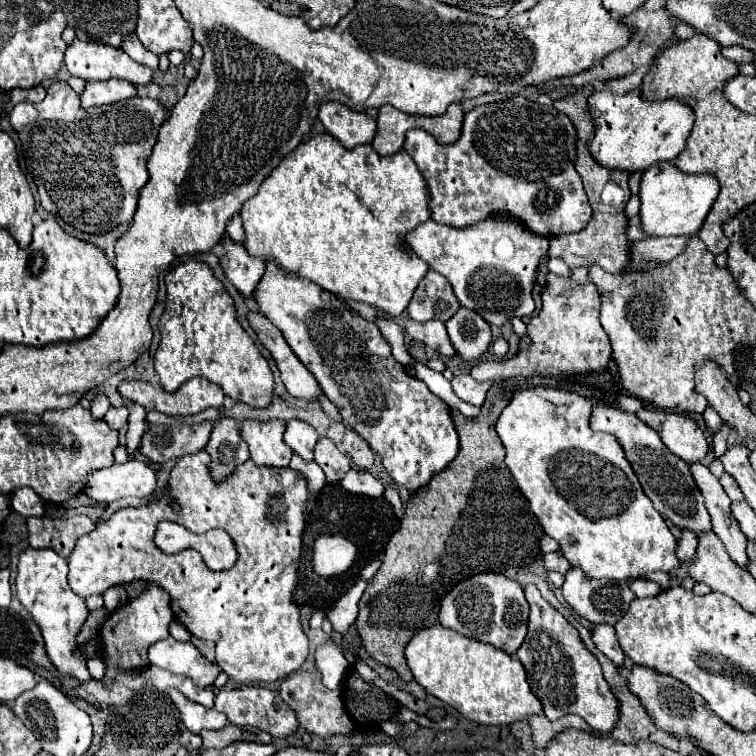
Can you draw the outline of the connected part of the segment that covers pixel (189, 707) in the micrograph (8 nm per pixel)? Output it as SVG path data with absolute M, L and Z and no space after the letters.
M169 688L169 696L175 702L175 706L179 708L183 724L195 734L199 734L201 730L219 730L227 724L227 716L223 716L221 712L217 712L213 708L205 708L197 702L189 700L177 688Z

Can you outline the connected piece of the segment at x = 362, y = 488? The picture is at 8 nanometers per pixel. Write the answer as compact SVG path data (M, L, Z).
M355 468L345 474L345 478L341 480L341 486L351 494L371 496L371 498L379 498L385 492L385 486L371 472L355 470Z

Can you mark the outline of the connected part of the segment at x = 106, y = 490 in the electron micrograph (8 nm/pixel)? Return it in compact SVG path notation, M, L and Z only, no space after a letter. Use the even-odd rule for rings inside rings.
M127 460L91 472L85 494L99 504L109 504L119 498L137 496L147 498L155 490L155 472L151 466L139 460Z

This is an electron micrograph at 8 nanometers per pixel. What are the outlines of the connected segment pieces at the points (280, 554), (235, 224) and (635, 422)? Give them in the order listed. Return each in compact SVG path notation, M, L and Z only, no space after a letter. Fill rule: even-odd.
M205 450L179 458L169 474L163 498L139 508L121 508L107 522L99 522L91 534L79 538L73 548L73 556L69 556L69 586L77 596L87 598L91 594L103 594L109 586L131 582L135 578L155 582L171 594L171 610L175 620L183 622L193 636L215 642L215 662L229 678L241 684L275 682L295 672L305 662L309 652L307 636L303 634L299 622L299 608L293 604L301 556L301 532L305 528L303 506L309 498L307 482L291 468L257 468L253 460L247 460L233 476L229 476L229 480L217 484L209 476L209 462L211 458ZM173 500L179 502L181 510L171 508ZM161 520L183 524L193 534L203 534L211 528L231 532L231 538L239 550L235 566L225 572L213 572L193 548L177 554L163 554L153 542L153 534Z
M239 214L233 216L233 220L229 222L229 226L227 226L227 236L229 236L231 240L243 244L245 234L243 234L243 224L241 224L241 216L239 216Z
M607 404L593 406L589 424L595 432L613 434L617 438L617 442L625 450L625 456L627 456L631 468L635 470L635 474L643 486L643 492L651 498L651 502L661 512L661 516L671 518L673 524L677 524L679 528L689 528L695 534L707 532L711 528L709 512L703 504L703 496L697 490L691 472L687 468L687 462L683 462L681 458L671 454L653 428L649 428L645 422L641 422L633 412L617 410Z

